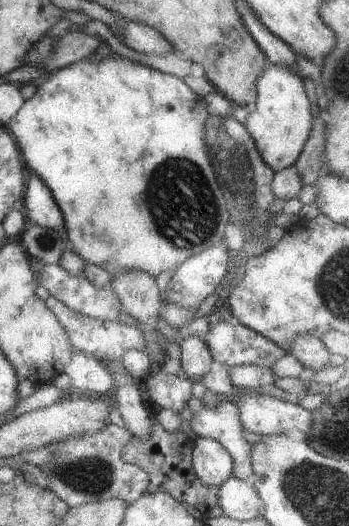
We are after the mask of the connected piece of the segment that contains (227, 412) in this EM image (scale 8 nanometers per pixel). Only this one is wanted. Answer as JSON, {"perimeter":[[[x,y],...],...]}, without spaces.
{"perimeter":[[[219,402],[212,408],[202,405],[198,411],[191,412],[191,418],[186,423],[195,437],[217,440],[227,450],[229,456],[233,458],[233,470],[231,470],[233,477],[250,481],[252,470],[249,462],[249,450],[251,445],[243,439],[245,432],[241,429],[241,424],[237,418],[237,406],[235,404]]]}

